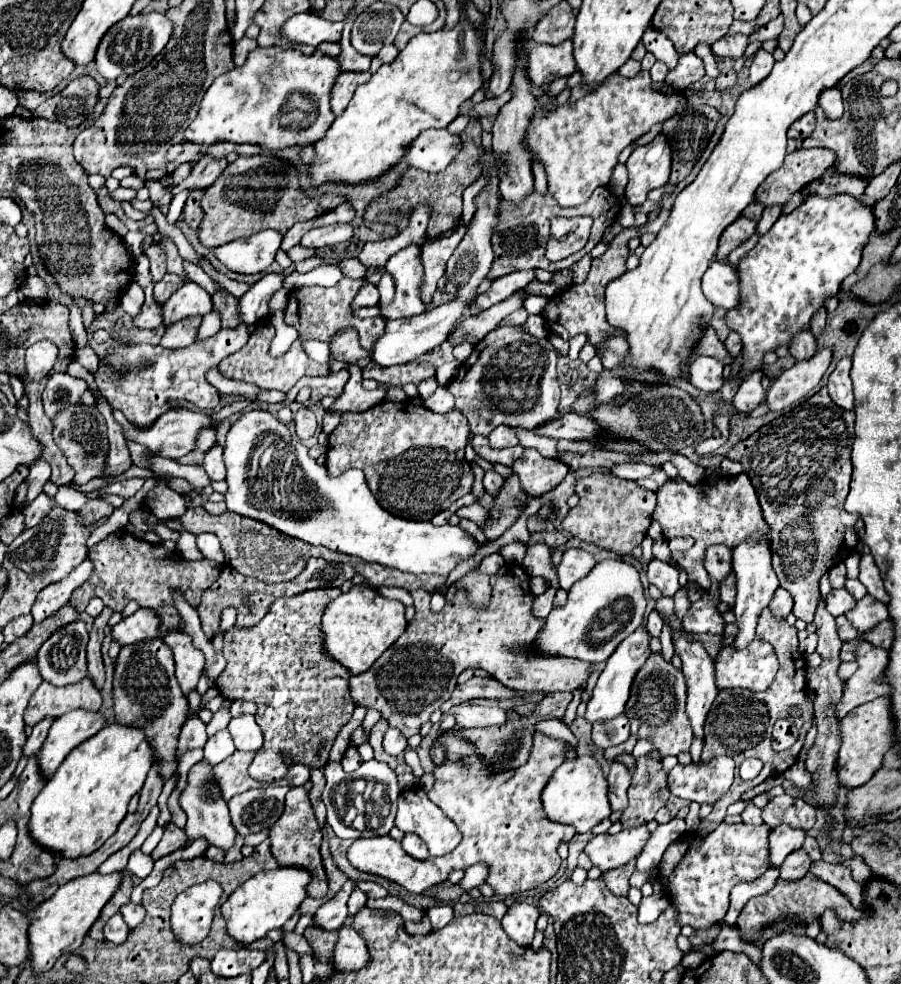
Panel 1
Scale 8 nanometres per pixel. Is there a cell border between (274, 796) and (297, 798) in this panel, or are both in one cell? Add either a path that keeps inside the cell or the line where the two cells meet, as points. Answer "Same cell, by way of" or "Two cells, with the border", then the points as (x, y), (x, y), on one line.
Two cells, with the border (270, 829), (282, 816), (285, 809), (285, 798), (291, 788)

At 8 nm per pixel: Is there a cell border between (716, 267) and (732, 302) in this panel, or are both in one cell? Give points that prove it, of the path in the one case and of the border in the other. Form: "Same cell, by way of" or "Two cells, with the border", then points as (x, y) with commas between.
Same cell, by way of (725, 291)

